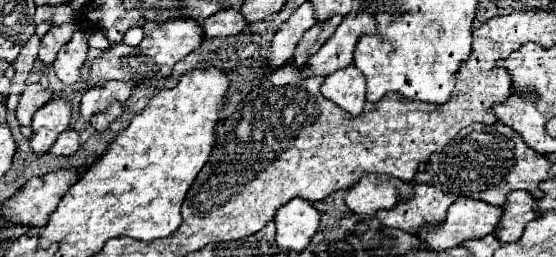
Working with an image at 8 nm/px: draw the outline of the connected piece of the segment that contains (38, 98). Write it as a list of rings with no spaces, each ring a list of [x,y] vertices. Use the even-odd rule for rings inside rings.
[[[29,84],[25,88],[25,92],[21,94],[19,98],[19,104],[17,104],[17,120],[21,126],[31,126],[31,118],[33,114],[53,98],[53,92],[51,88],[43,88],[41,84]]]

